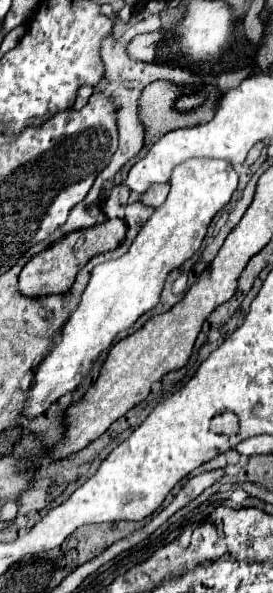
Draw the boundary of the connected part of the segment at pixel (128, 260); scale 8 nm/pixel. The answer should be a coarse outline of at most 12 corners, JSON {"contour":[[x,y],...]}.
{"contour":[[194,158],[122,258],[92,270],[22,416],[74,392],[158,304],[238,174]]}

